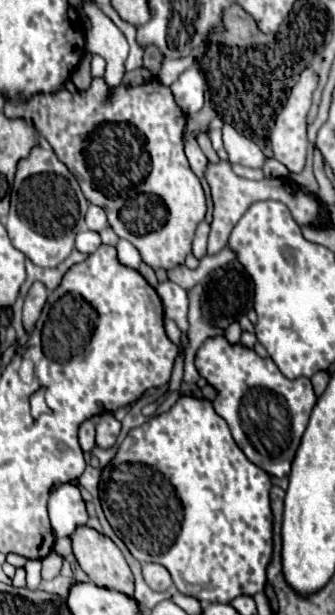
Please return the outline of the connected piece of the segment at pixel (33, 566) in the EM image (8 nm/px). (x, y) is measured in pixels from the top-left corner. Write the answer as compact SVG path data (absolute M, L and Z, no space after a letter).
M28 560L26 564L24 564L24 570L26 570L26 580L28 580L28 586L32 588L32 590L36 590L38 588L38 584L40 584L40 560Z

